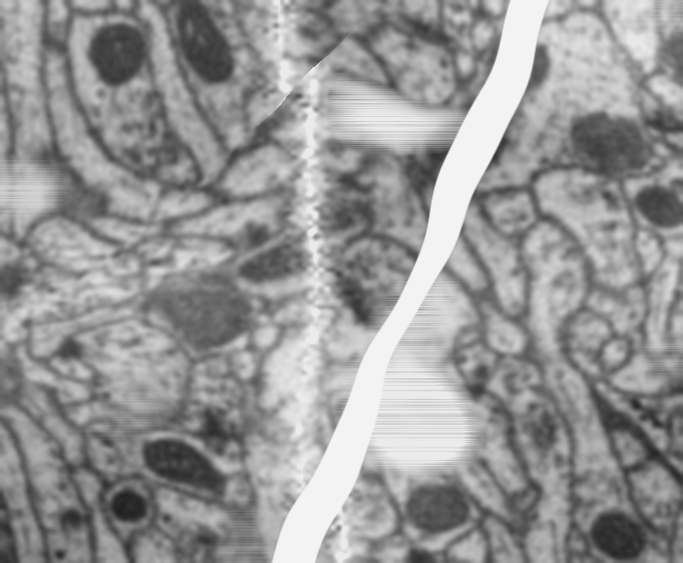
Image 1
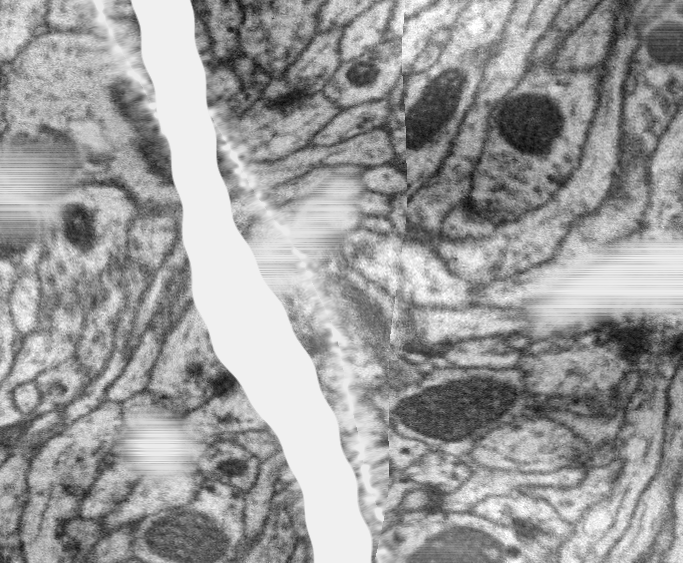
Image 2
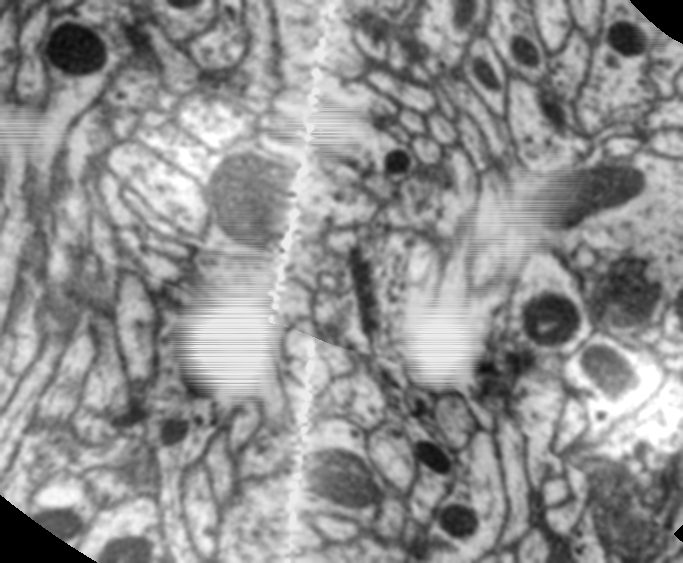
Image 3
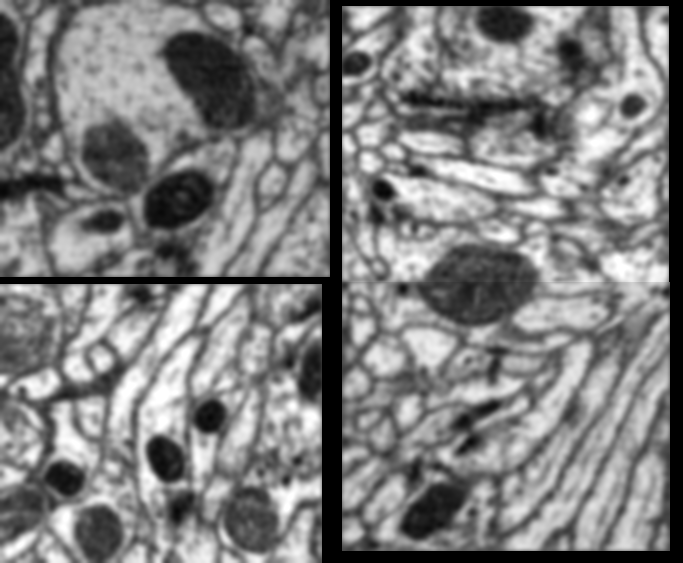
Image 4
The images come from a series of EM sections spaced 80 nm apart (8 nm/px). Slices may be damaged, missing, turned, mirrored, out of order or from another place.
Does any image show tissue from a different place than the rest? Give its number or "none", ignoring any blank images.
none

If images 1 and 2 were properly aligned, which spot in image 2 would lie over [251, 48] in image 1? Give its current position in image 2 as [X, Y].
[386, 89]

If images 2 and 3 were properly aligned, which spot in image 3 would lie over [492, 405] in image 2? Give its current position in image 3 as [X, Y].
[236, 184]

